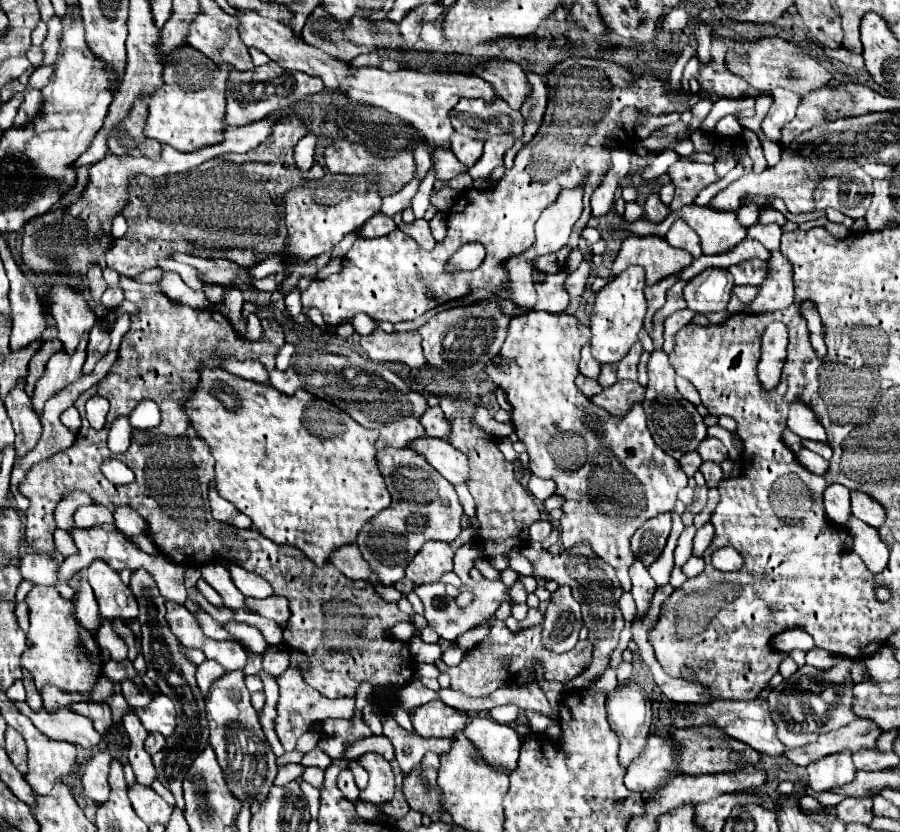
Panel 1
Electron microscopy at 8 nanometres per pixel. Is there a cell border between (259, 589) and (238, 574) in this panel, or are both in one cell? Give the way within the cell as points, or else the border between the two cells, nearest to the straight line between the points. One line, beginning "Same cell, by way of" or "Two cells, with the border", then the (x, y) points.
Same cell, by way of (246, 585)

